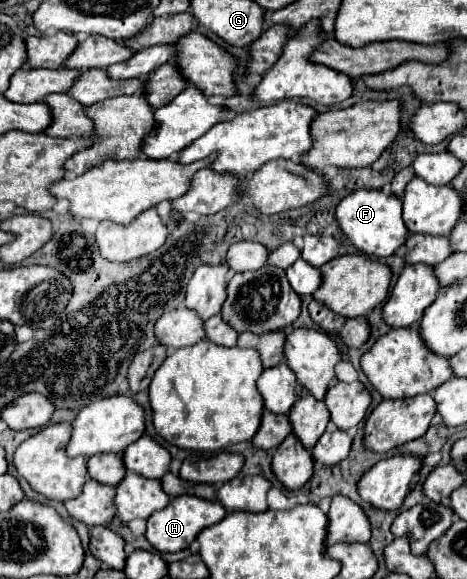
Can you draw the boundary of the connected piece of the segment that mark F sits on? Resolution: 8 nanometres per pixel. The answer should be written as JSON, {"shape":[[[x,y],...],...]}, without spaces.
{"shape":[[[361,188],[341,200],[335,216],[337,216],[337,222],[343,230],[343,234],[349,238],[349,242],[357,250],[361,250],[363,254],[373,256],[373,258],[387,258],[387,256],[395,254],[395,250],[399,246],[403,246],[409,236],[407,226],[403,224],[403,218],[401,218],[401,208],[403,208],[403,202],[399,196],[385,194],[383,190]]]}

